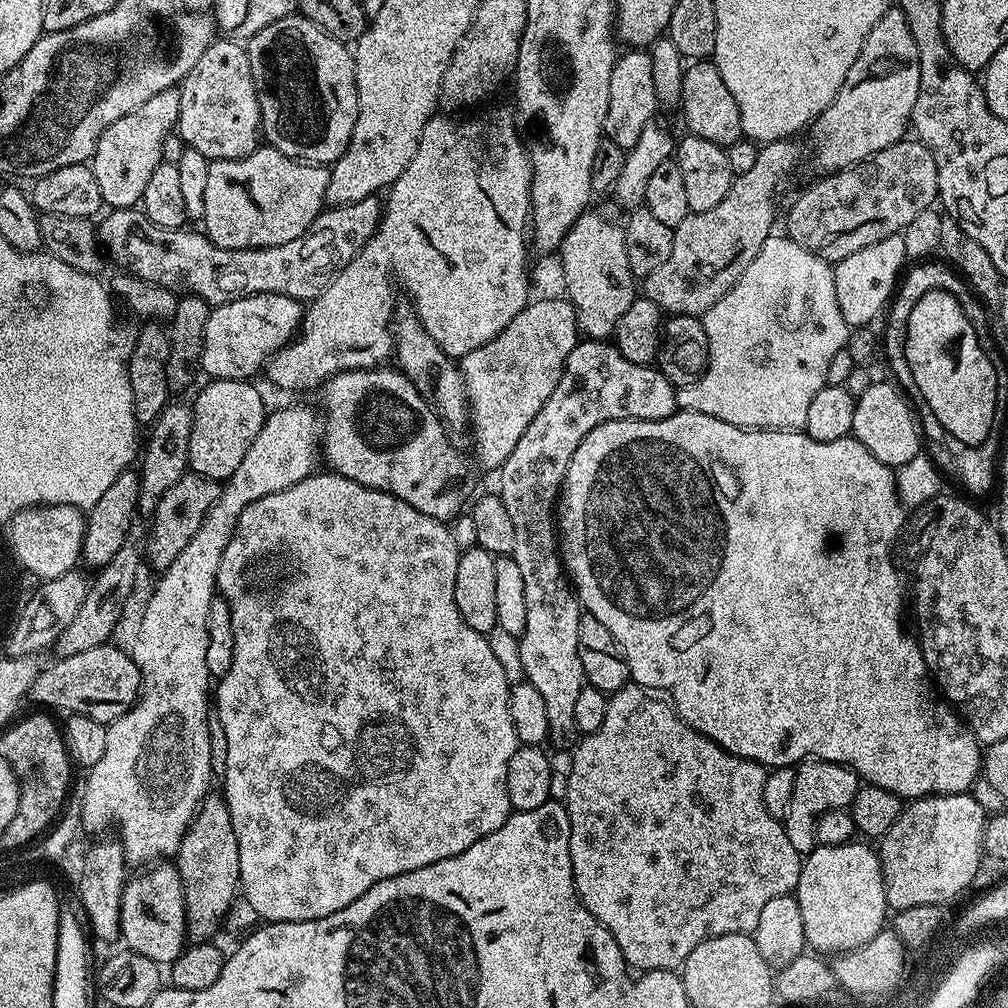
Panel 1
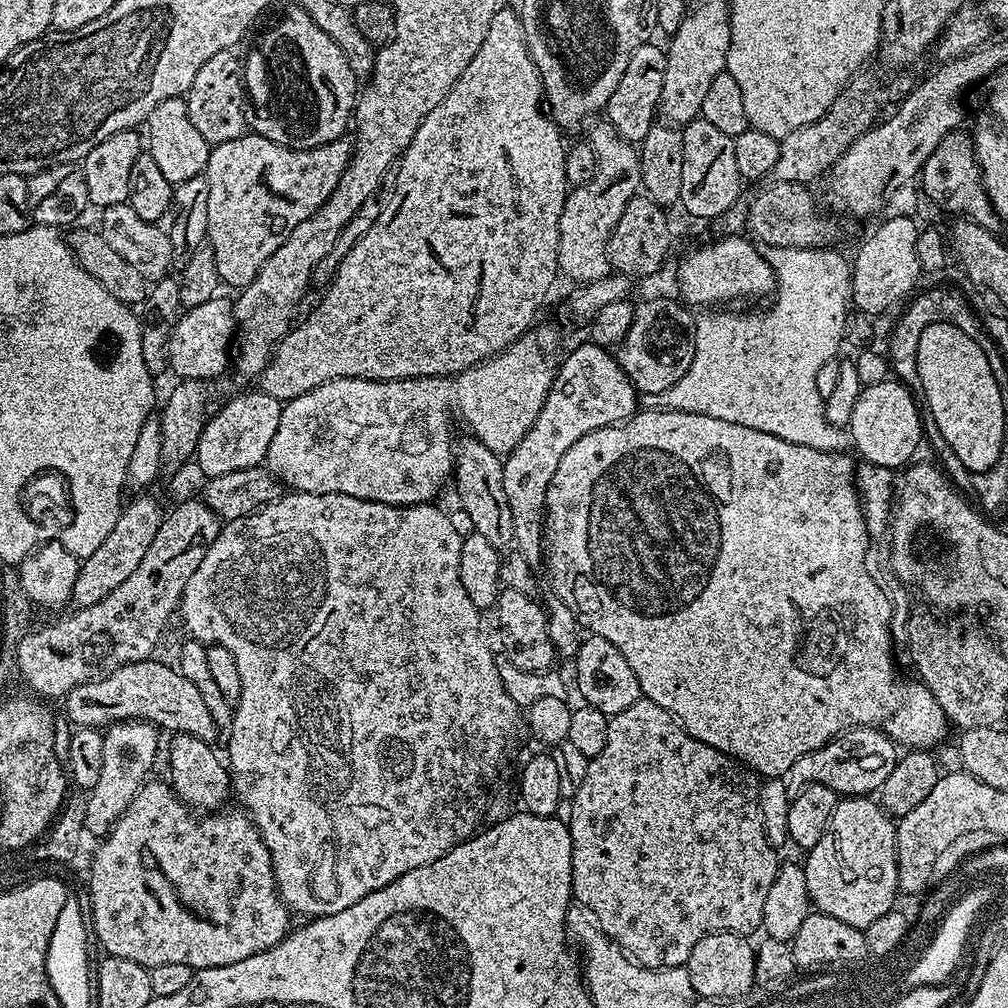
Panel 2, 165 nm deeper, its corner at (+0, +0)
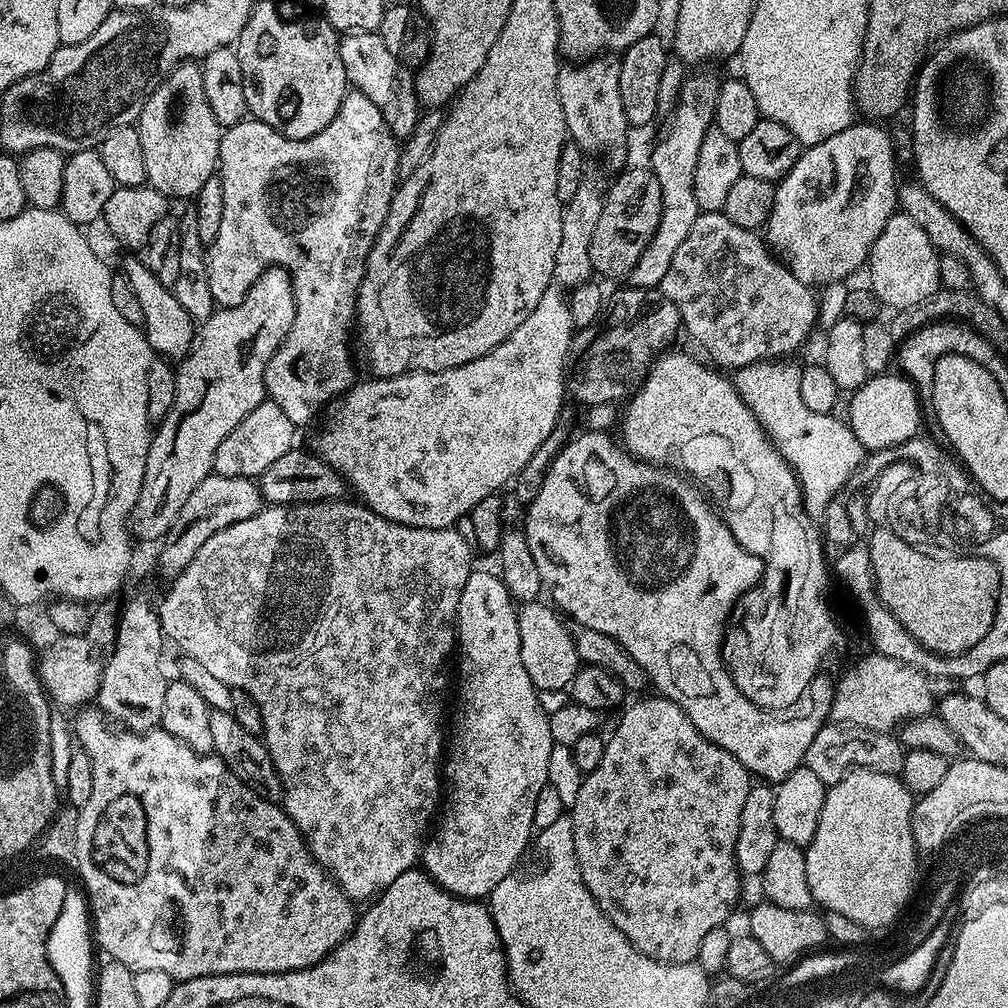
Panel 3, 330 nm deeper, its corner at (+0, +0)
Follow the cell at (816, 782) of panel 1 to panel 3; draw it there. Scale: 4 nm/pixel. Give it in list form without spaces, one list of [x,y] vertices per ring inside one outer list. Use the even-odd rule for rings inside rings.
[[[826,722],[814,734],[814,742],[810,742],[810,750],[806,750],[803,767],[814,770],[817,778],[822,778],[826,786],[831,786],[851,772],[854,768],[869,768],[891,776],[903,773],[905,747],[895,735],[887,732],[876,732],[862,726]]]

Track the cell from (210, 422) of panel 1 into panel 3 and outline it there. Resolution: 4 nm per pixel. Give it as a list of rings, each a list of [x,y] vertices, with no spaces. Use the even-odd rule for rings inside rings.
[[[265,398],[257,408],[250,410],[230,434],[226,434],[222,446],[218,446],[218,454],[214,454],[213,473],[226,478],[246,478],[247,480],[258,478],[282,454],[286,454],[294,447],[292,438],[298,432],[297,425],[286,418],[282,406],[278,406],[272,400]]]

